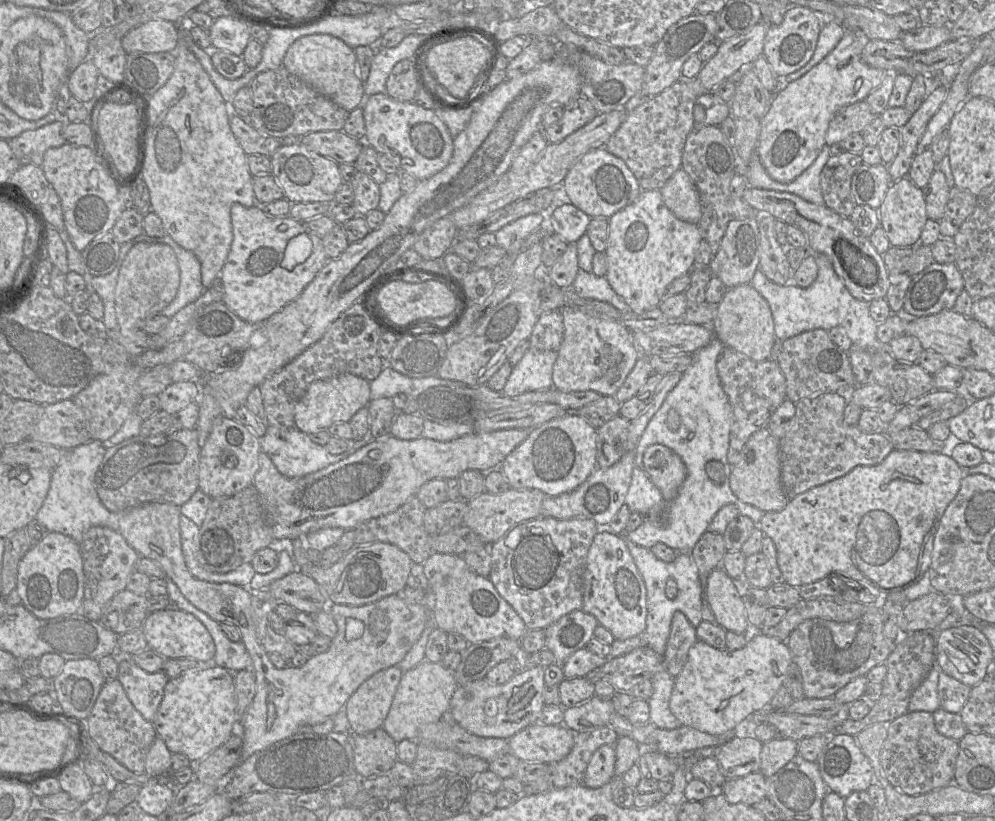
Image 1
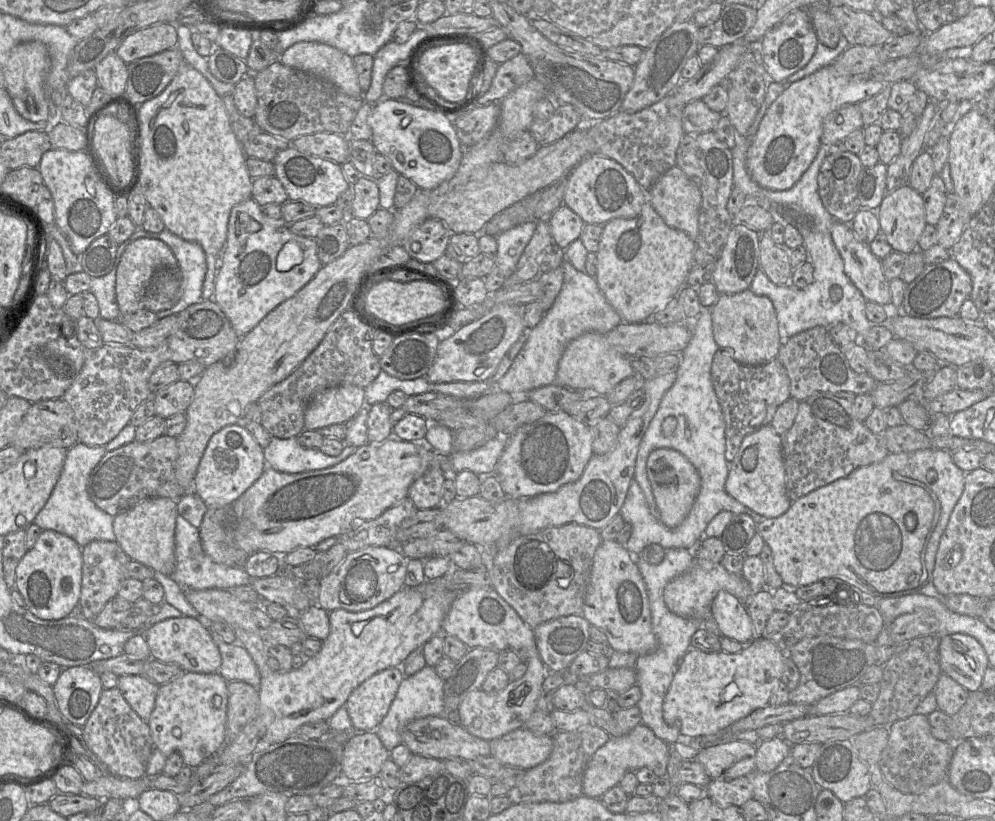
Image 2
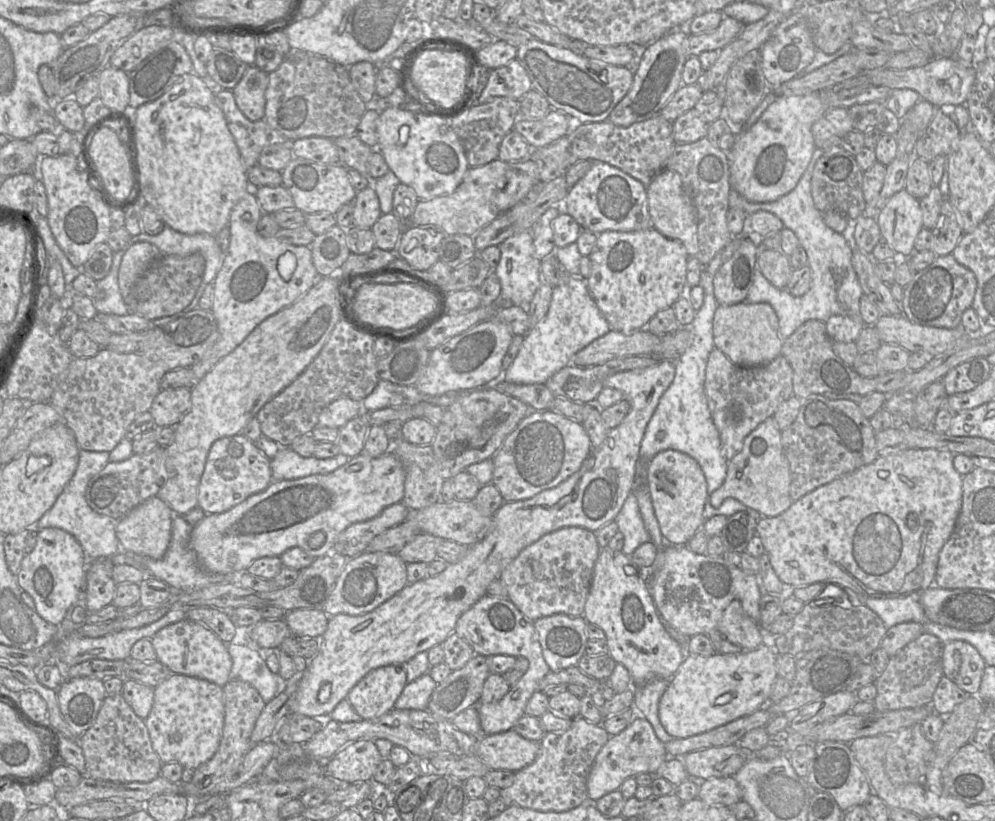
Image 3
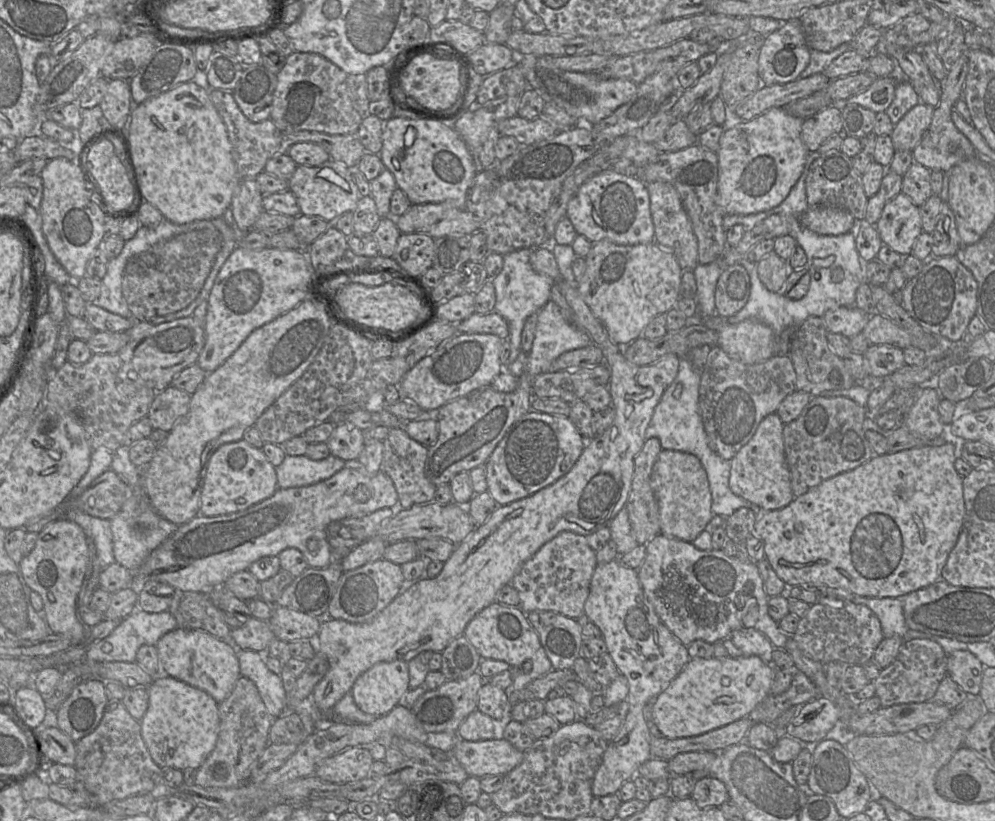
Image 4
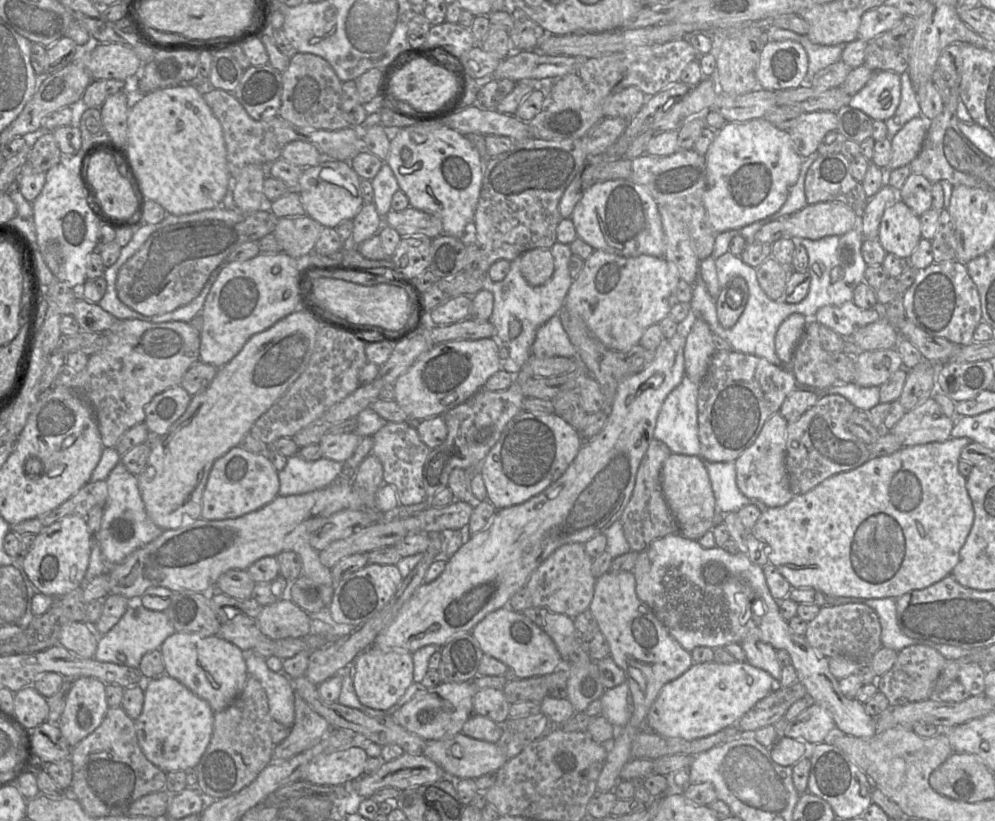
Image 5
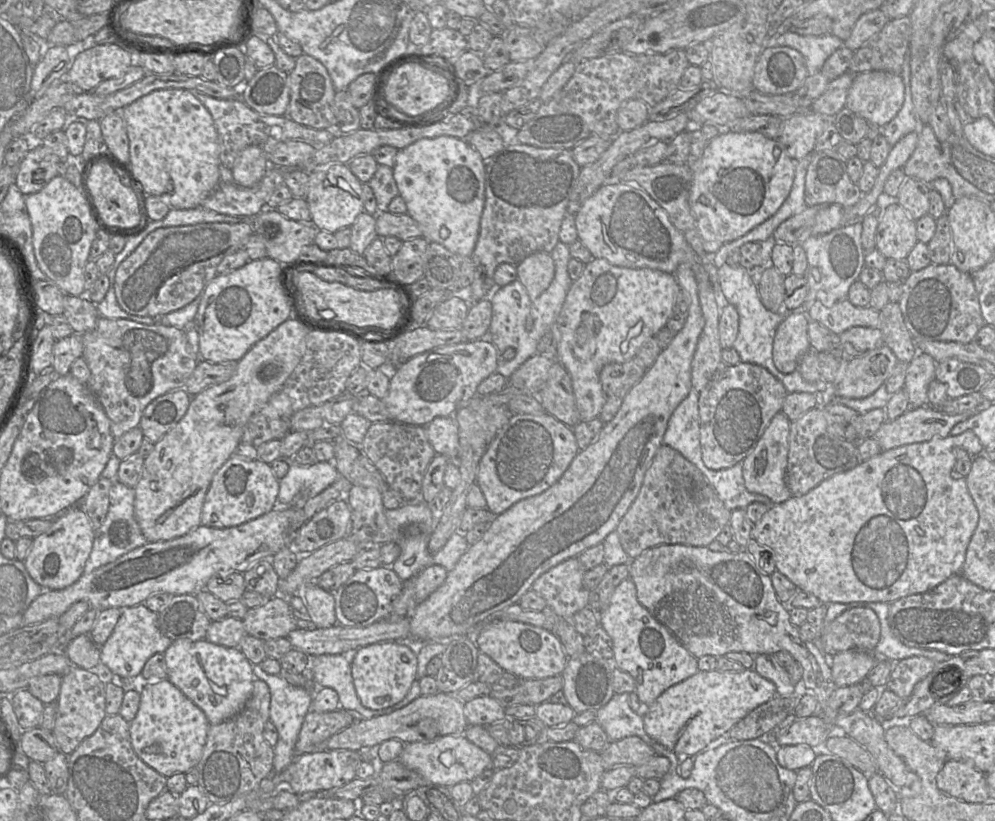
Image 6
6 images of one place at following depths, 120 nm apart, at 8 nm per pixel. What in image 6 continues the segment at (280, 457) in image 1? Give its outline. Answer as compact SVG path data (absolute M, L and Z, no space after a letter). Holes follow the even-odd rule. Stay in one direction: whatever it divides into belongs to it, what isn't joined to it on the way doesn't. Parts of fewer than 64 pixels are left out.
M289 461L287 474L279 479L278 506L304 503L325 490L339 475L333 462L303 466Z

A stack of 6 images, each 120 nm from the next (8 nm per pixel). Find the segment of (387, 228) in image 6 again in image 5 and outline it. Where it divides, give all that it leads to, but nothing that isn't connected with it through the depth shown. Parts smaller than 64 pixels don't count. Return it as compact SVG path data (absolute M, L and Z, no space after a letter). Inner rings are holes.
M411 206L402 211L390 210L383 218L383 225L395 229L401 237L425 235L430 239L443 233L439 218Z

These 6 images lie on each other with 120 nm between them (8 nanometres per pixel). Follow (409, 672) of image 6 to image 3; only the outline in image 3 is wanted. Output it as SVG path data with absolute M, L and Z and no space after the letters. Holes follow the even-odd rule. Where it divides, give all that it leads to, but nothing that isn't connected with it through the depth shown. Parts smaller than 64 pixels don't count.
M404 664L383 666L362 678L347 700L363 720L378 718L394 708L407 683Z

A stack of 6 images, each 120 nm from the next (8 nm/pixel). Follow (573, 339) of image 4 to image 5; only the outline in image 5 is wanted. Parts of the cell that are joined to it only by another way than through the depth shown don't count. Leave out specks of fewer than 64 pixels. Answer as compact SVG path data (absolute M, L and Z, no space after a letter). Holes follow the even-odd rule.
M558 315L553 316L538 329L531 355L540 359L561 356L578 360L577 350Z

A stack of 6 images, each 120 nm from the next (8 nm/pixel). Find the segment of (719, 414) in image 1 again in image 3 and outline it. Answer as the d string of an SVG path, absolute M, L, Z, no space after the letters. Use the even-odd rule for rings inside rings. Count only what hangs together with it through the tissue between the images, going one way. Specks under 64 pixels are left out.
M705 269L701 272L699 286L704 289L704 302L702 307L696 312L695 318L690 327L693 333L692 344L675 361L675 376L669 387L662 394L659 403L649 420L643 439L641 441L639 456L646 468L649 461L659 452L673 449L683 452L694 458L700 465L706 482L707 497L704 504L703 518L710 519L714 515L725 515L727 517L745 511L757 522L767 516L744 505L734 498L726 498L720 507L714 508L711 504L712 493L723 484L728 460L723 456L719 432L711 417L707 398L704 390L706 365L709 354L715 348L713 335L713 319L715 311L719 306L714 296L714 275ZM658 431L665 431L665 438L661 441L656 439ZM631 492L624 502L622 509L614 520L618 530L624 536L622 552L631 556L642 544L651 541L639 510L638 501Z

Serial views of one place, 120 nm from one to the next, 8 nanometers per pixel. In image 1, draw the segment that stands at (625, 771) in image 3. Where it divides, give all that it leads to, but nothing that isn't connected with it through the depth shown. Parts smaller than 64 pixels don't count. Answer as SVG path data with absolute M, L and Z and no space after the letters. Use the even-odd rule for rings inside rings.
M602 745L591 756L582 783L589 788L598 788L614 778L615 746Z

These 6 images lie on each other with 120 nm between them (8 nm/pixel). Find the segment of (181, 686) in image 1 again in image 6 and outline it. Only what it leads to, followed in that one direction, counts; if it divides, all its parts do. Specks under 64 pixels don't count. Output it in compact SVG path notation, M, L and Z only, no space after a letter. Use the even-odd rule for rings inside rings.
M168 678L139 682L140 705L130 722L130 738L136 755L166 778L187 773L199 763L210 723L204 712Z

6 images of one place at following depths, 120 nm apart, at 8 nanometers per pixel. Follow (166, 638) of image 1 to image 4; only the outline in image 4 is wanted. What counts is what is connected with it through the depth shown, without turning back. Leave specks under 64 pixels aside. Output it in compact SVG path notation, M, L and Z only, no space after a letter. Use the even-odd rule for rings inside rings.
M177 628L164 634L156 648L160 671L211 695L221 703L232 692L241 676L236 647L230 640L221 640L204 630Z

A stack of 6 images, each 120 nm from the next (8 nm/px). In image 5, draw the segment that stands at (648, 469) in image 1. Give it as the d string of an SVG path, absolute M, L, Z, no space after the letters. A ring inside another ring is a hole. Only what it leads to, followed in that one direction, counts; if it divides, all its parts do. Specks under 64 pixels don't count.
M671 453L661 468L660 483L665 501L673 514L679 533L698 541L716 525L716 503L708 472L698 456Z

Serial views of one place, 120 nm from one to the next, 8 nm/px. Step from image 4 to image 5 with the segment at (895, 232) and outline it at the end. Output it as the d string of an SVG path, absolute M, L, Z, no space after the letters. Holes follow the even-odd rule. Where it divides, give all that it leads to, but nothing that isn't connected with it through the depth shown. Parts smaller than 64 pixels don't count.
M901 199L885 209L878 240L887 253L908 260L921 239L920 218Z

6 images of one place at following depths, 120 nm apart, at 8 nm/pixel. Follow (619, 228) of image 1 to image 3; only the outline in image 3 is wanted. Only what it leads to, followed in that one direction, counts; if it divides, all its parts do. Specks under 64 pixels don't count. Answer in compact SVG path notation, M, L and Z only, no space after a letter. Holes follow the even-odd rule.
M652 226L640 231L605 231L598 234L596 245L589 255L591 273L586 284L611 330L630 335L644 329L659 311L672 307L685 295L688 289L686 274L689 257L681 242L665 237Z

